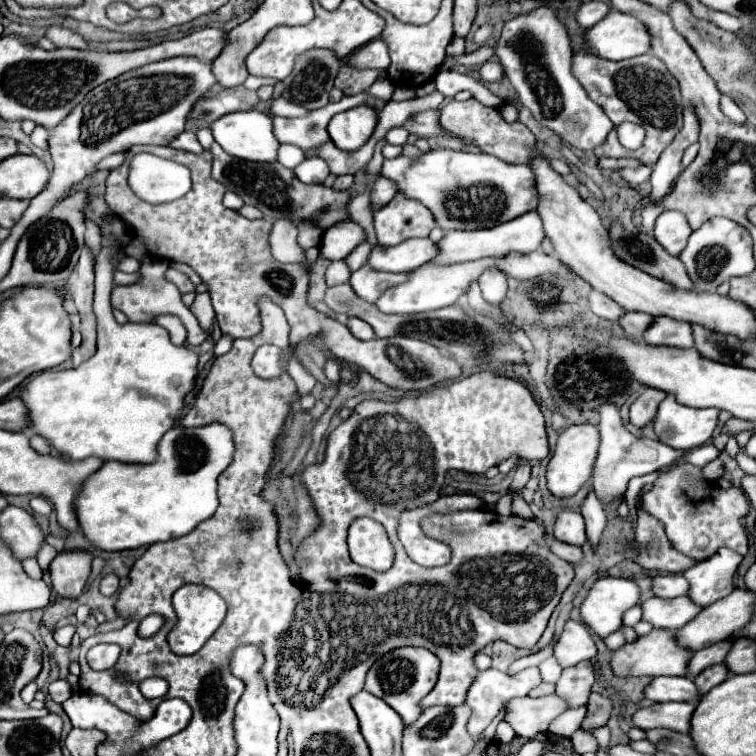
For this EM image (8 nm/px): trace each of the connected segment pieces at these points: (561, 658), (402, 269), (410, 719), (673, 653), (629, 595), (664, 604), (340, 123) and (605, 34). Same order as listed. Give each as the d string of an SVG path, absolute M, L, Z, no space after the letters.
M569 619L555 645L555 657L561 663L561 667L571 667L583 659L593 659L595 653L597 647L589 627L581 621Z
M407 239L395 247L375 247L369 265L377 271L407 273L435 259L439 247L431 239Z
M401 647L397 651L391 651L383 655L375 663L375 667L369 669L365 689L377 697L381 697L389 707L393 707L401 717L405 727L415 723L415 719L423 713L423 707L419 701L435 687L438 679L438 658L423 647Z
M653 629L649 635L639 637L635 643L627 643L625 647L613 651L611 667L617 675L686 676L691 655L693 655L691 651L679 647L675 631Z
M601 577L583 601L581 617L599 637L607 637L621 629L623 613L635 607L639 597L641 591L633 579Z
M653 597L643 601L641 607L645 621L653 623L653 627L669 627L669 629L683 627L701 611L697 603L691 603L691 599L687 597L677 597L677 599Z
M359 105L359 107L353 107L349 111L337 113L329 121L327 131L331 135L331 141L339 149L355 151L363 143L367 143L367 139L373 135L377 119L379 117L377 117L377 111L373 107Z
M613 9L603 21L587 29L585 43L599 57L621 61L647 53L651 35L647 35L647 27L643 27L639 19Z

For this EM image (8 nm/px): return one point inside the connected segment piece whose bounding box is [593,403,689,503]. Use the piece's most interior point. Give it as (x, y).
(622, 456)

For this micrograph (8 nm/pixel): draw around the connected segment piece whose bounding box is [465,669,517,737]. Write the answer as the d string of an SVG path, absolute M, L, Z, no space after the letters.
M497 669L479 671L465 701L473 709L467 725L471 737L479 737L487 729L487 725L499 715L503 705L513 699L513 687L517 687L513 683L513 677Z

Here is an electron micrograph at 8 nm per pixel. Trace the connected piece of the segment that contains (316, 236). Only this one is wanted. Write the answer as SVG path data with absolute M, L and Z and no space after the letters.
M303 220L298 223L298 244L303 247L303 251L307 251L309 247L319 247L321 237L325 233L325 229L321 229L317 223Z

